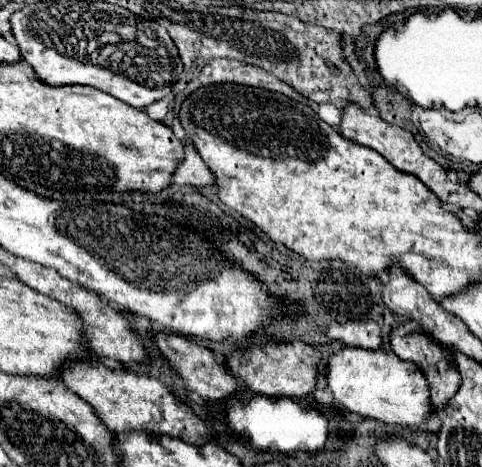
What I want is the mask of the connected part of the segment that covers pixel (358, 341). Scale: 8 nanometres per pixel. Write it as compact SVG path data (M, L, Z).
M354 321L346 325L330 323L324 335L332 341L342 341L348 347L362 347L362 349L380 349L380 327L376 321Z

